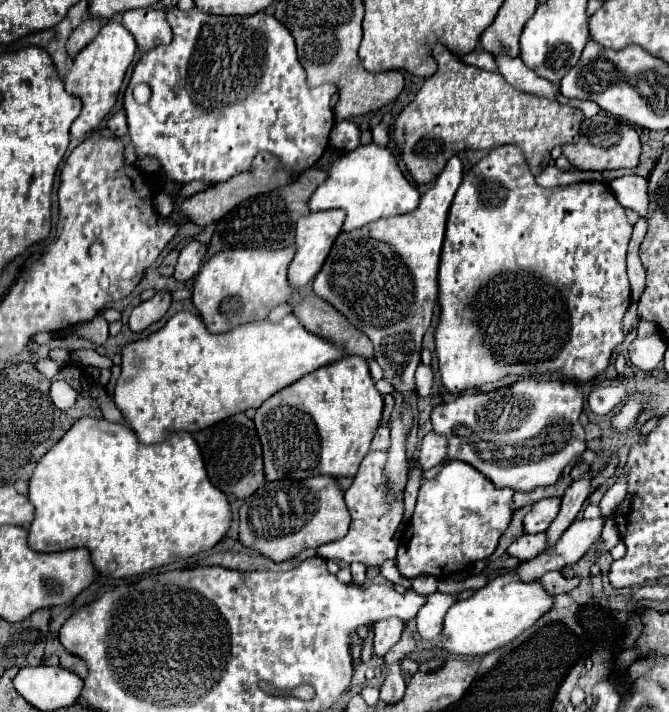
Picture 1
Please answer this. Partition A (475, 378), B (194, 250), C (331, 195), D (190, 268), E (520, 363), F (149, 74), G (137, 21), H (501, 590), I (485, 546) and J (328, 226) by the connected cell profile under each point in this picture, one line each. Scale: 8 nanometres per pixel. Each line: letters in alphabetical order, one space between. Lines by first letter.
A E
B D
C
F
G
H
I
J

